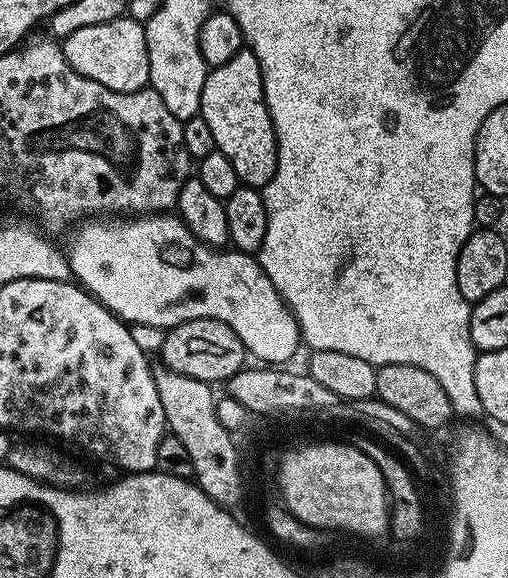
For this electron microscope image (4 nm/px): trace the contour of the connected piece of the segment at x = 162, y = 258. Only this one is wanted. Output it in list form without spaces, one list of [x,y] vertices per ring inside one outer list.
[[[158,213],[126,219],[93,217],[82,222],[73,233],[73,240],[67,246],[73,279],[129,325],[138,323],[168,329],[192,319],[223,321],[223,325],[235,329],[246,352],[265,365],[288,364],[285,362],[296,353],[297,347],[302,346],[297,318],[289,312],[289,306],[277,291],[277,284],[263,273],[260,262],[252,254],[236,249],[218,249],[199,241],[176,214]]]

